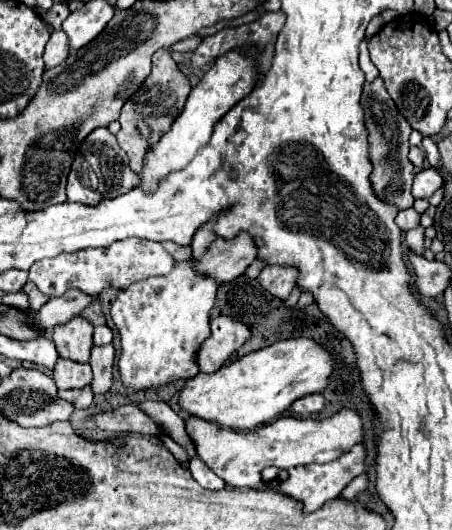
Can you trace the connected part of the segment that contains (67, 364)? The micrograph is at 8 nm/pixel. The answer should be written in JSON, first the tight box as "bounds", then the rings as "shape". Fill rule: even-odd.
{"bounds":[54,357,92,389],"shape":[[[60,357],[54,367],[54,381],[58,389],[82,389],[92,381],[92,369],[88,363],[76,363]]]}

